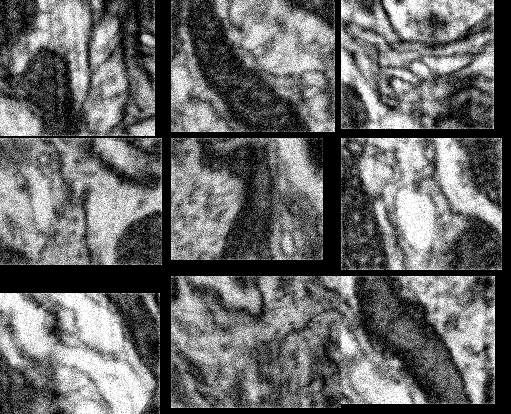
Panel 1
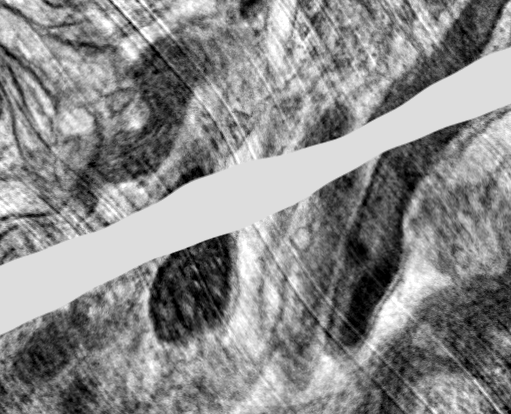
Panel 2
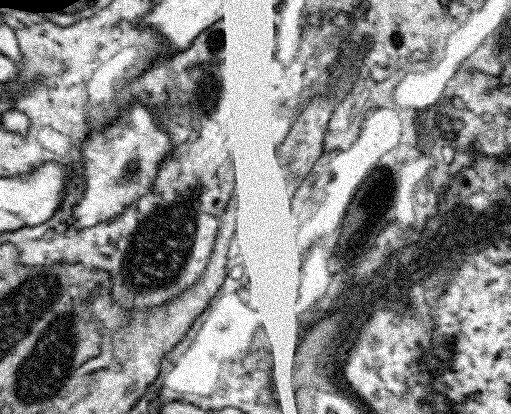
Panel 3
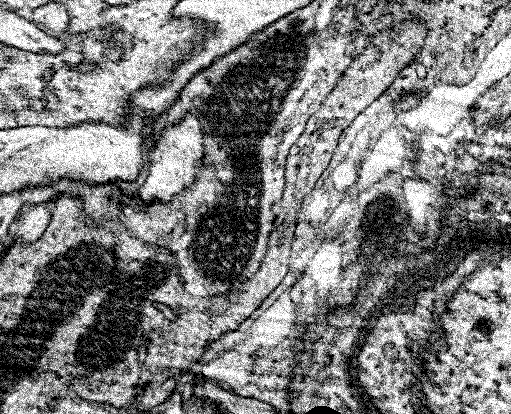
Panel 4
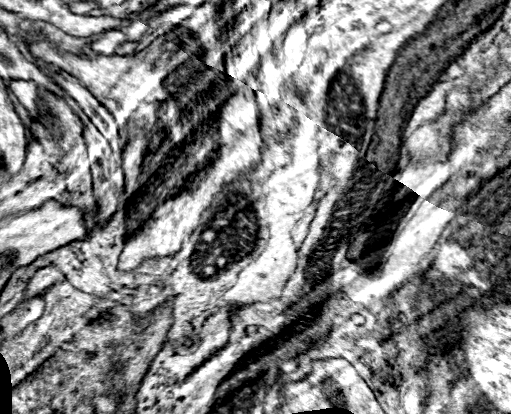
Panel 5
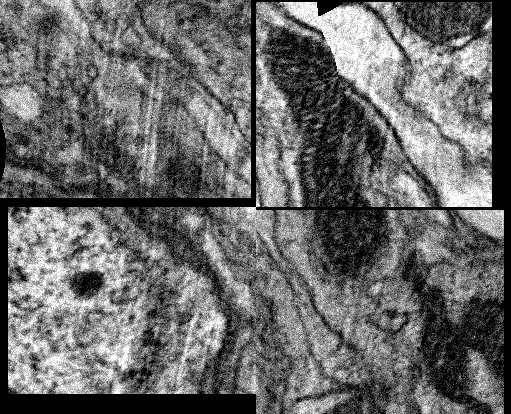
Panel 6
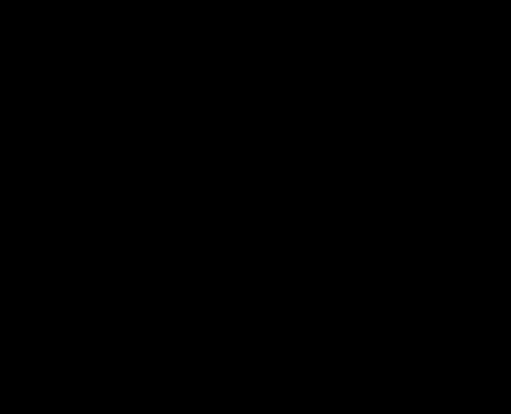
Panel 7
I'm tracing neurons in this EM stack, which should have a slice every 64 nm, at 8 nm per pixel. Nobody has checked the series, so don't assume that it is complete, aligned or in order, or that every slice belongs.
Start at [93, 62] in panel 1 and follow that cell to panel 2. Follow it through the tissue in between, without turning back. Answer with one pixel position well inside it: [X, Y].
[41, 108]

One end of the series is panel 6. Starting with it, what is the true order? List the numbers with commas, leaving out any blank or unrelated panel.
6, 4, 3, 2, 5, 1

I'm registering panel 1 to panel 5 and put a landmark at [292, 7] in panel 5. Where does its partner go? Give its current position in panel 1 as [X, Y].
[44, 177]

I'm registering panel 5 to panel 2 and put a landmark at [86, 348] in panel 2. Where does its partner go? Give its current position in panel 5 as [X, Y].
[135, 304]

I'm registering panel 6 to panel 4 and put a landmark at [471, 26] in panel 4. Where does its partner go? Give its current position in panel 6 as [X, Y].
[112, 3]

